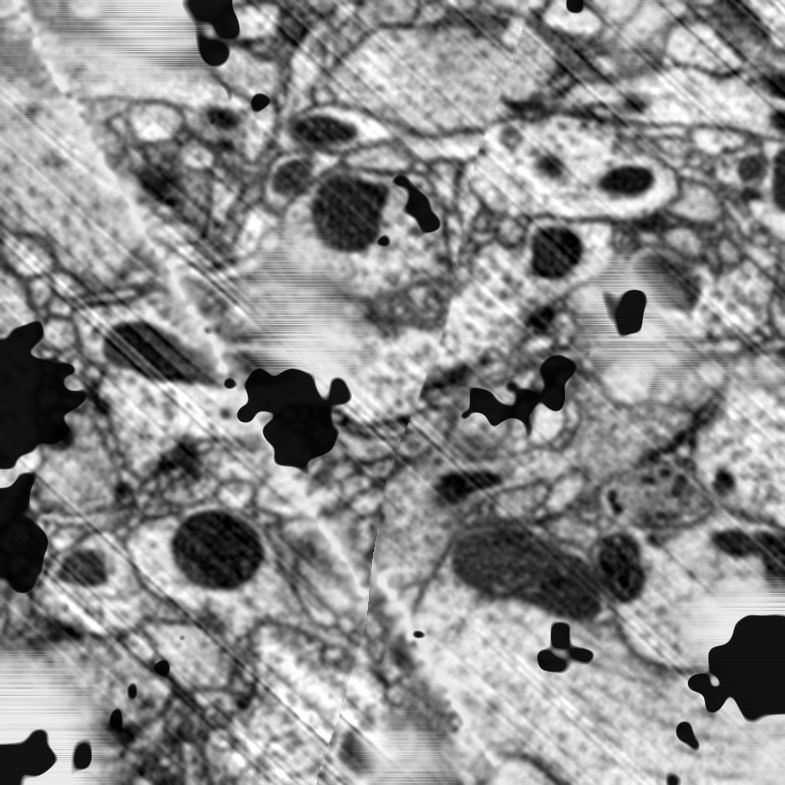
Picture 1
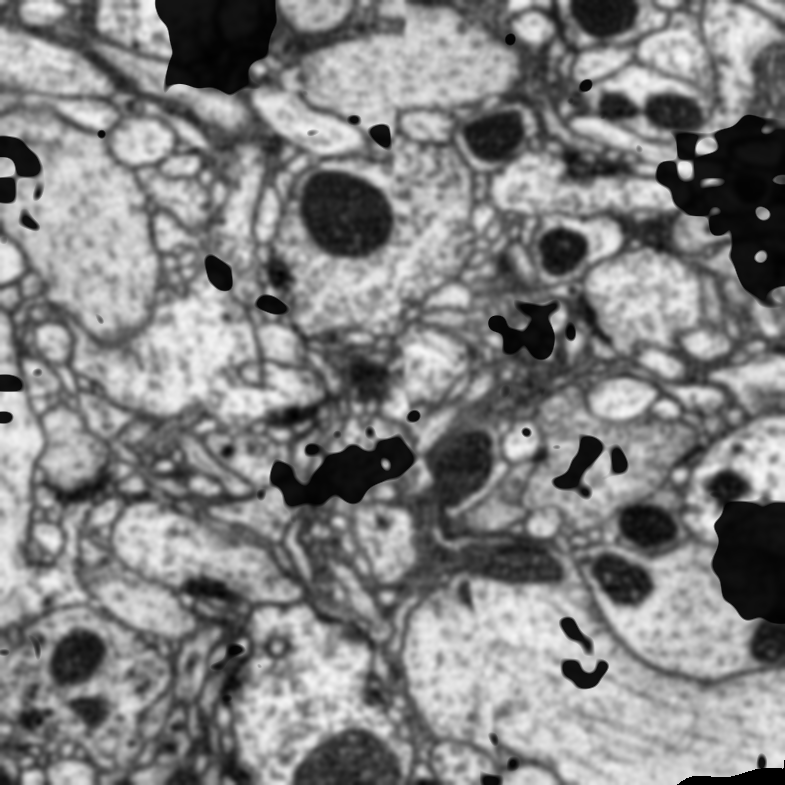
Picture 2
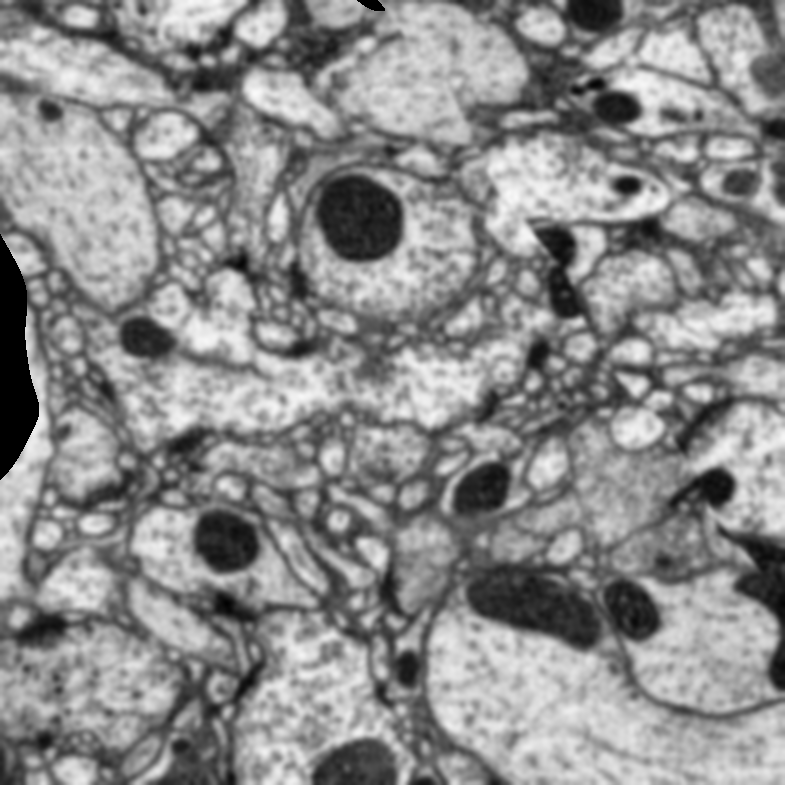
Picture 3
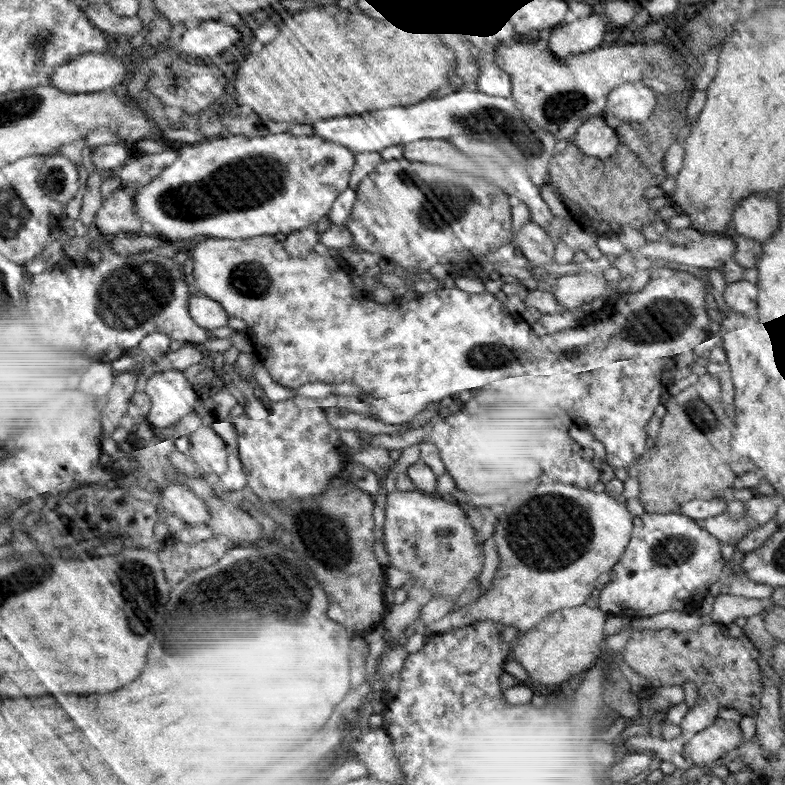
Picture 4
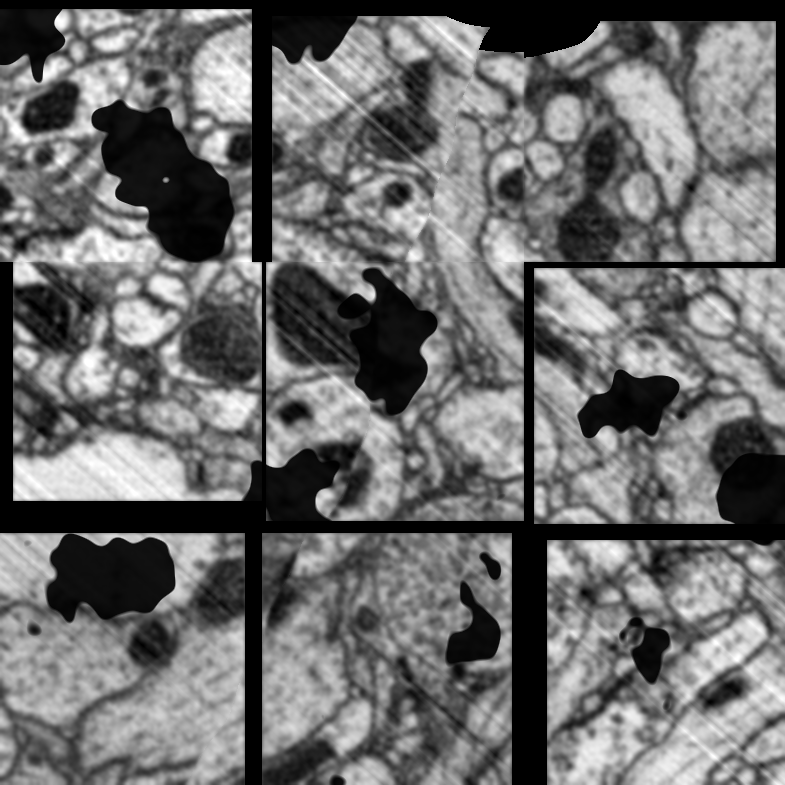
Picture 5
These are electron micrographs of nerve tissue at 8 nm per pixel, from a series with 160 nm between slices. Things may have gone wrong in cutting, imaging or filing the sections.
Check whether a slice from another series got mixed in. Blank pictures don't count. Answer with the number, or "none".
none

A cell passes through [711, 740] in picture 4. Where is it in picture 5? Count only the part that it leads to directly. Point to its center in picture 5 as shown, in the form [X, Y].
[773, 742]

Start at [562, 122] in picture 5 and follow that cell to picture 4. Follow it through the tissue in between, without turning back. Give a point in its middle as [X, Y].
[632, 103]

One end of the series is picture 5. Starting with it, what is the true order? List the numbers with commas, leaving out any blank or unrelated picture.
5, 4, 1, 3, 2

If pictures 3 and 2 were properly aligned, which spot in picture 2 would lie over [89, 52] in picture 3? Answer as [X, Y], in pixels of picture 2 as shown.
[79, 51]

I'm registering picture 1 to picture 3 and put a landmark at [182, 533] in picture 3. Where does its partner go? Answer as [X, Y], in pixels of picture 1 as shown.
[170, 540]

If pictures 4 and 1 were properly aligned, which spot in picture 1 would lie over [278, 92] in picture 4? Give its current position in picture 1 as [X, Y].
[525, 72]

